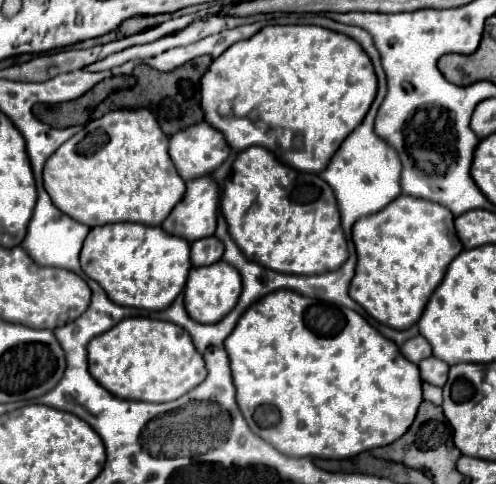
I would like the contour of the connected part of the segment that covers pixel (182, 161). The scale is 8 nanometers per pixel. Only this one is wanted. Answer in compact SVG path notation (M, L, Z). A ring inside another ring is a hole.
M198 122L170 136L170 158L182 180L212 174L228 156L230 148L224 136L206 122Z

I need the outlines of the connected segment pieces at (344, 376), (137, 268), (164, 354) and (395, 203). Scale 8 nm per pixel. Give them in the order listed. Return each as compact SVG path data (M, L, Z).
M276 290L272 294L266 294L256 304L252 304L240 316L240 320L238 320L236 328L232 330L232 334L224 340L224 348L226 348L228 358L230 358L232 378L234 378L234 386L236 386L236 402L238 402L238 408L244 416L244 420L248 422L250 430L256 436L260 436L264 442L272 444L278 452L282 452L286 456L298 458L305 456L311 458L352 458L352 456L356 456L364 450L372 450L376 446L388 446L394 440L398 440L410 428L410 424L414 422L416 410L422 402L422 378L420 378L418 366L412 364L410 360L406 360L400 354L400 348L392 340L384 338L358 312L354 312L350 308L338 308L338 306L332 306L332 304L320 304L316 298L308 298L308 296L302 296L302 294L292 292L292 290Z
M130 222L92 228L80 252L80 264L84 274L96 280L114 304L150 312L164 310L176 300L192 268L190 244L184 238L166 234L160 226Z
M124 318L108 332L96 336L88 344L88 370L96 382L106 388L110 394L124 400L140 400L140 402L172 402L192 388L196 388L206 378L206 368L202 356L194 350L194 344L184 332L184 328L150 318Z
M400 194L396 200L392 200L392 204L388 204L380 212L374 212L372 216L364 216L364 220L358 220L352 226L352 242L356 246L358 264L356 276L350 284L350 296L374 320L396 330L410 328L418 322L428 298L432 296L434 288L442 282L448 264L462 252L462 242L456 236L452 212L448 212L448 208L444 208L442 204L404 194Z

